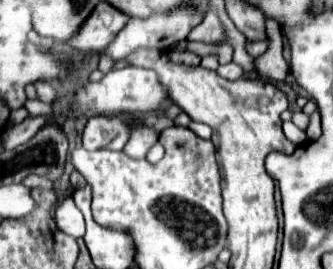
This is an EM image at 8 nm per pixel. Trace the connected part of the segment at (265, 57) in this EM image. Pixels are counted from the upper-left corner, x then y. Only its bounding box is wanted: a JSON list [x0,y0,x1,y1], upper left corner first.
[254,20,288,82]

